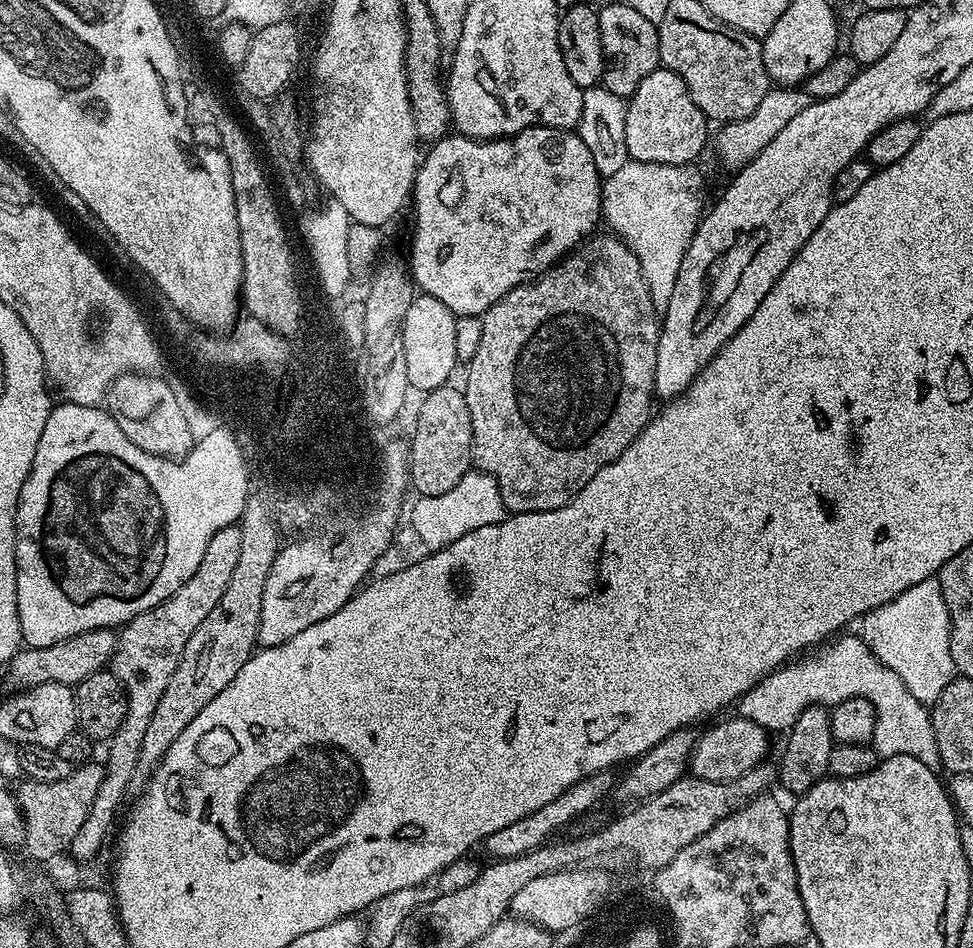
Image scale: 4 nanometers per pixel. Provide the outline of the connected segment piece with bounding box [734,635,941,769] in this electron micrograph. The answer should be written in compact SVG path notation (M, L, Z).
M859 635L843 636L833 639L823 649L825 652L814 660L808 660L805 664L792 662L765 676L754 685L751 692L736 701L735 711L742 718L758 722L758 726L766 730L787 730L794 726L798 714L802 714L802 710L811 704L831 706L851 696L861 696L869 700L876 711L871 747L876 749L878 755L883 758L910 754L918 758L918 762L926 762L926 766L939 769L938 742L934 742L929 705L918 702L918 698L906 690L902 678L898 678L890 666L878 662L863 638Z

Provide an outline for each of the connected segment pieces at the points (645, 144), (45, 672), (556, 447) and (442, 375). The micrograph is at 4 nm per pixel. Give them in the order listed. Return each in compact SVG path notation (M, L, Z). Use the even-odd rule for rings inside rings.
M663 66L655 68L642 82L638 82L638 90L634 90L632 96L627 97L625 110L625 148L628 156L638 162L658 162L659 164L690 164L699 161L700 151L709 147L710 121L704 115L704 111L690 98L690 90L686 82L678 74L674 74Z
M95 628L71 636L68 640L54 642L54 646L21 647L8 663L6 675L16 690L27 690L46 682L58 682L69 686L81 684L83 680L90 678L90 674L105 671L109 667L112 656L116 653L116 637L117 633L113 629Z
M615 234L608 236L593 235L572 249L558 264L542 276L528 281L527 284L510 290L490 310L484 312L482 322L482 342L478 342L478 350L474 350L474 358L466 366L468 377L462 383L462 391L466 398L466 406L470 410L472 423L472 463L481 472L492 476L498 482L502 502L509 513L545 512L558 510L566 506L610 462L614 462L634 442L634 438L644 429L653 411L652 400L656 391L656 363L658 362L658 342L662 327L661 317L650 298L650 290L642 278L642 266L638 266L638 258L629 250L624 241Z
M423 294L413 295L410 310L406 310L406 318L398 329L398 338L402 342L404 357L406 358L406 374L408 375L409 385L413 389L420 388L421 393L433 392L435 388L445 387L451 381L448 379L451 378L452 371L458 368L456 351L454 350L456 318L456 313L451 312L442 302L438 302L438 298Z

